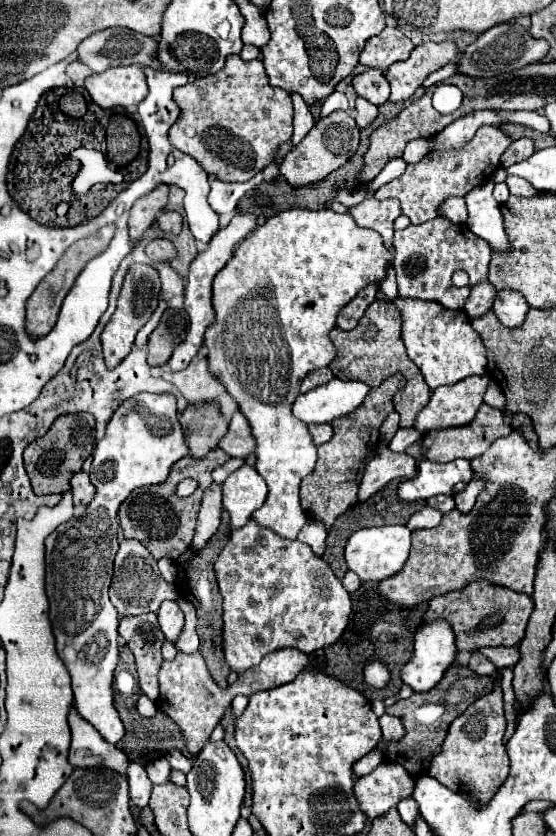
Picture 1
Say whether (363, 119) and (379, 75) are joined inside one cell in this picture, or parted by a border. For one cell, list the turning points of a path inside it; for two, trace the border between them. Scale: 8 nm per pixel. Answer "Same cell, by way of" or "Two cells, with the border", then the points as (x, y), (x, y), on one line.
Two cells, with the border (359, 97), (365, 98), (365, 100), (368, 100), (369, 102), (371, 102), (371, 104), (374, 104), (378, 107)

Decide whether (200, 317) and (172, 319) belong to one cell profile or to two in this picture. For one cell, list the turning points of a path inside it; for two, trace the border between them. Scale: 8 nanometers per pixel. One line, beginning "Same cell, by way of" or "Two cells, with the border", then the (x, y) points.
Two cells, with the border (165, 366), (166, 363), (171, 359), (174, 349), (186, 340), (189, 321), (187, 311), (184, 309)

